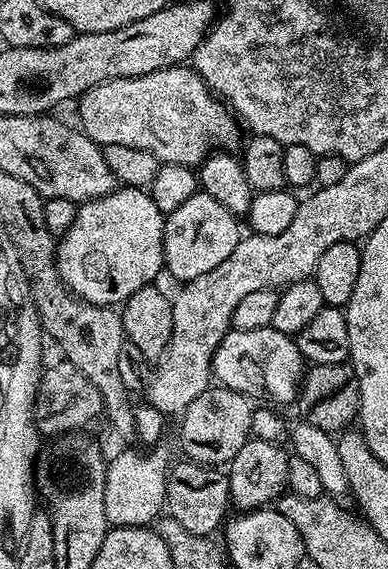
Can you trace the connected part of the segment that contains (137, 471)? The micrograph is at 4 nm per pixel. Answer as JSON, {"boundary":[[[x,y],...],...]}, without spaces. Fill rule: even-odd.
{"boundary":[[[162,444],[153,447],[147,453],[150,454],[147,458],[133,458],[130,455],[133,453],[122,452],[126,454],[118,454],[107,461],[104,508],[111,527],[149,527],[163,513],[166,505],[166,475],[172,465],[172,457],[164,447]]]}

